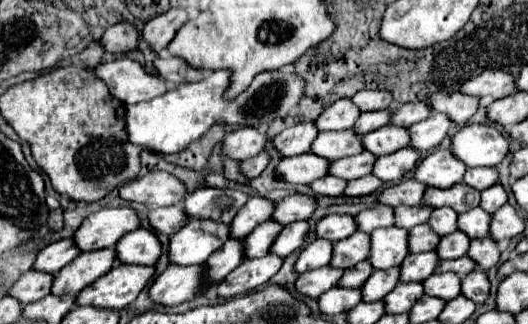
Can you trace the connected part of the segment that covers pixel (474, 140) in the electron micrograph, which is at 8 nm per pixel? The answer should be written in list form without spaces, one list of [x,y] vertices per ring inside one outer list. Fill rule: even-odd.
[[[464,125],[454,137],[452,137],[452,153],[466,163],[466,167],[496,167],[510,151],[508,139],[492,125]]]

